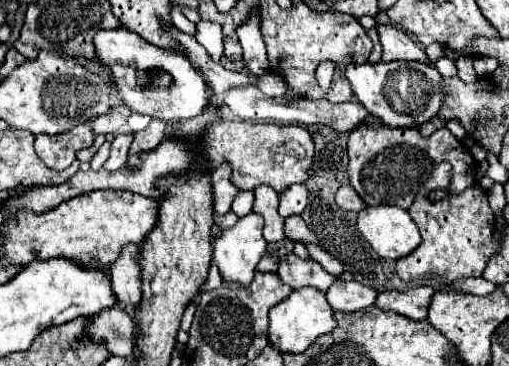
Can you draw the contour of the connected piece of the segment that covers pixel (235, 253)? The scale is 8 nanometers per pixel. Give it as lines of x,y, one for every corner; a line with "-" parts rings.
250,212
248,216
240,218
234,228
226,230
222,236
218,236
214,240
214,262
220,270
222,282
226,282
226,284
234,282
240,286
250,286
254,272
256,272
256,264
266,254
268,242
262,236
262,226
264,226
264,220
260,220
260,216

